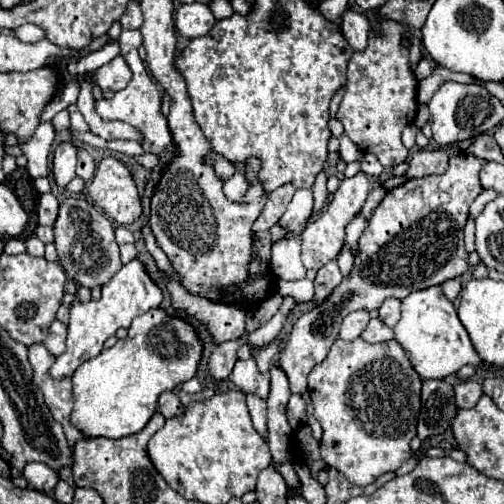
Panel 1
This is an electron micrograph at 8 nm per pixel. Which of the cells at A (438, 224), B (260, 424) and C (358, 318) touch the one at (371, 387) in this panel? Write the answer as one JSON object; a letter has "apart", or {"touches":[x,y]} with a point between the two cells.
{"A":{"touches":[317,364]},"B":"apart","C":{"touches":[349,340]}}

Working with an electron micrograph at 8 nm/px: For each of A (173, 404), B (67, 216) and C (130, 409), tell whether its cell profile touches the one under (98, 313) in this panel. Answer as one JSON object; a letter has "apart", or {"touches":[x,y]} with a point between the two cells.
{"A":"apart","B":{"touches":[112,275]},"C":{"touches":[86,360]}}

